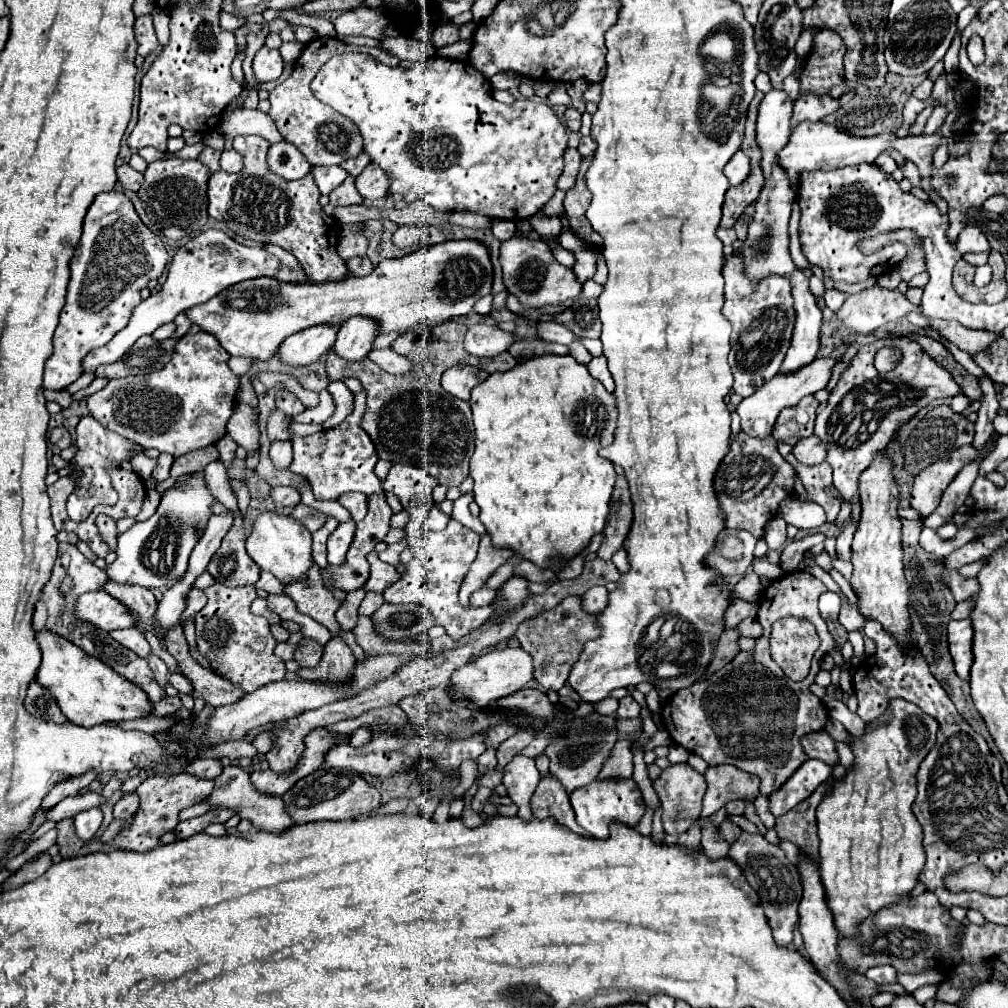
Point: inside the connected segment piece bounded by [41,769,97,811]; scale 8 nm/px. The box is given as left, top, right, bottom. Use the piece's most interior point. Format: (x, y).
(72, 785)

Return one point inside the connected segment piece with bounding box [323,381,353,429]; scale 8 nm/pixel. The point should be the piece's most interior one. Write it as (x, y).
(343, 397)

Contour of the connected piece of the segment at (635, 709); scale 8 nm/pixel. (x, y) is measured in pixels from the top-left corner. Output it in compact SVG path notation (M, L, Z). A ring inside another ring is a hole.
M631 695L619 699L617 717L621 717L621 719L633 719L633 717L639 717L639 711L641 711L641 707L639 707L639 703Z

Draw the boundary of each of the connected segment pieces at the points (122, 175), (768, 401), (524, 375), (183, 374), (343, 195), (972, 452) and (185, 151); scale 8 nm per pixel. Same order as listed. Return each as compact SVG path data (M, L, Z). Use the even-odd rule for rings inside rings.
M121 165L121 167L117 167L117 179L121 181L121 185L123 185L125 189L129 189L129 191L139 191L141 185L143 185L143 181L145 181L145 175L139 173L139 171L135 171L135 169L129 167L129 165Z
M837 347L833 351L833 355L829 359L815 359L811 365L805 365L803 369L795 371L795 373L787 373L787 375L777 375L773 377L773 381L767 381L761 389L757 389L753 395L745 397L739 405L737 405L737 415L741 417L741 429L751 435L751 437L767 437L771 435L771 429L775 425L777 415L781 413L781 409L785 407L795 407L803 397L817 393L819 389L823 389L831 377L831 369L835 365L835 361L845 353L845 347Z
M535 355L527 361L517 363L513 369L505 371L505 373L491 373L483 383L479 383L473 391L471 391L471 399L469 405L473 409L473 423L475 423L475 451L471 457L471 477L475 481L475 503L481 509L481 523L485 525L487 533L493 539L495 547L511 547L517 553L521 553L525 559L529 559L531 563L535 563L537 567L547 567L549 557L553 555L563 555L563 557L575 557L577 553L581 553L591 537L599 531L603 531L605 527L605 517L607 517L607 503L611 499L613 493L613 485L617 479L615 473L615 465L605 461L605 457L599 455L599 449L607 447L613 443L613 435L615 435L615 427L617 427L617 407L615 407L615 397L613 393L609 393L601 381L597 381L587 365L577 363L573 357L569 355Z
M205 331L195 335L187 333L177 343L173 359L165 365L163 371L153 371L143 379L111 379L101 391L87 397L87 407L93 419L97 419L107 429L119 433L121 437L145 447L145 449L159 449L161 453L169 455L183 455L193 449L207 447L225 435L227 419L231 417L231 409L235 403L237 393L237 375L227 367L229 353L219 345L219 341Z
M347 177L345 183L341 183L331 195L331 205L361 205L363 197L359 195L359 191L355 189L355 177Z
M993 433L991 441L983 447L987 451L979 451L973 445L969 445L969 447L965 445L965 447L949 453L949 457L923 469L915 477L915 485L911 489L911 507L917 509L921 513L921 517L927 517L929 513L933 513L941 501L943 491L955 479L955 475L961 471L961 467L969 465L971 461L983 461L995 449L997 437L999 437L999 433Z
M199 141L199 143L195 143L195 145L191 145L191 147L189 147L189 145L185 145L185 147L183 147L183 149L179 151L179 153L173 153L171 157L183 157L183 159L197 159L197 157L201 155L201 151L203 151L205 147L207 147L207 145L205 145L205 143L201 143L201 141Z

